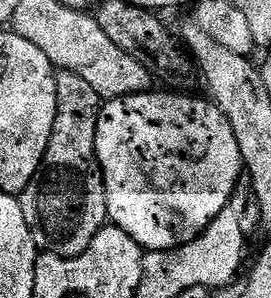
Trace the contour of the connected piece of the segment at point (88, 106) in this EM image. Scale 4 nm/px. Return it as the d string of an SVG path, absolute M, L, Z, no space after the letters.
M59 71L55 80L57 117L53 121L53 133L38 173L18 196L18 201L40 252L71 259L85 253L93 237L109 223L107 190L97 157L101 100L97 89L93 89L85 77L77 77L77 73Z

